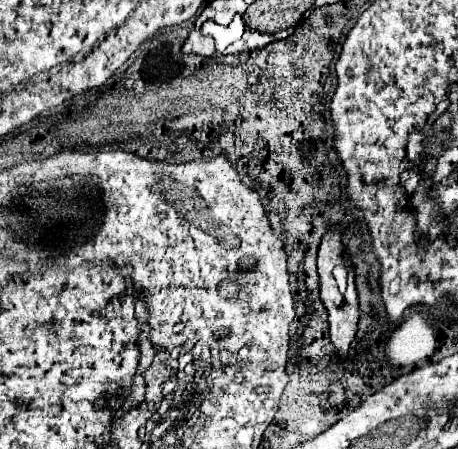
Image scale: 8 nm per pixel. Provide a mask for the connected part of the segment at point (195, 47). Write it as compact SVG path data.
M200 22L190 30L190 36L182 44L184 54L198 54L198 56L214 56L214 40L210 36L200 34Z

